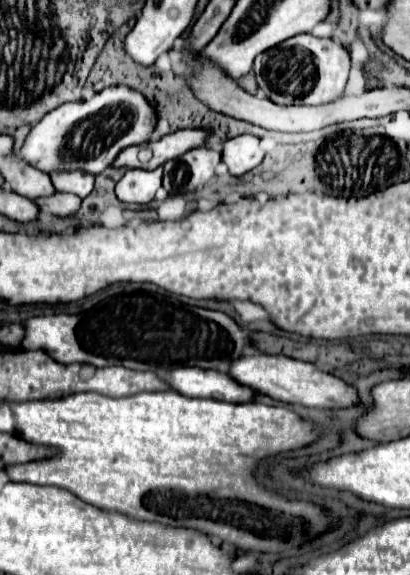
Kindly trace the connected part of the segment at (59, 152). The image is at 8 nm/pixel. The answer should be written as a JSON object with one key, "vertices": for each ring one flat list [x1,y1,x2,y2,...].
{"vertices":[[105,88,91,100,67,102,51,110,31,128,17,156,47,174,71,170,101,174,115,162,121,150,145,142,153,128,155,112,139,92,131,92,131,88]]}

